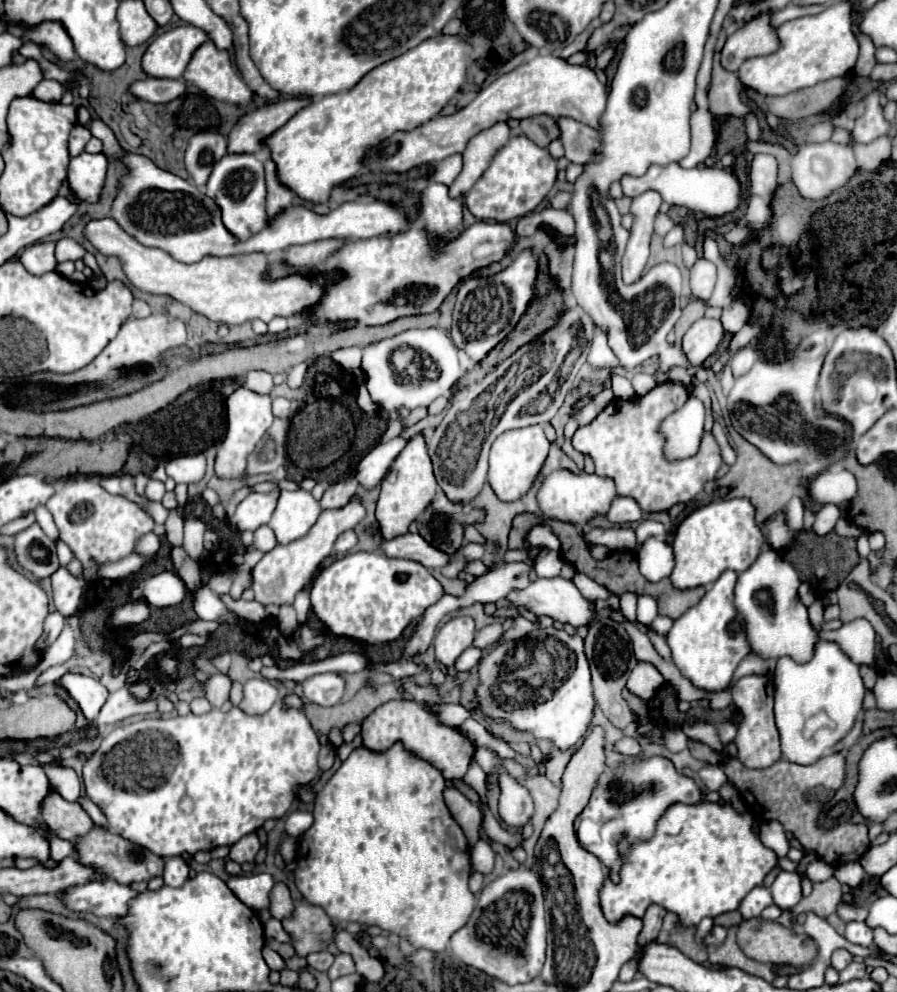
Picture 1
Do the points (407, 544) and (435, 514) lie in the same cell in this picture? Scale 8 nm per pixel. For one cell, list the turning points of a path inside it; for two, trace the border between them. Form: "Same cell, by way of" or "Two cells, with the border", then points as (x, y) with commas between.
Two cells, with the border (417, 532), (420, 532), (429, 542), (437, 545), (442, 551), (455, 554)

